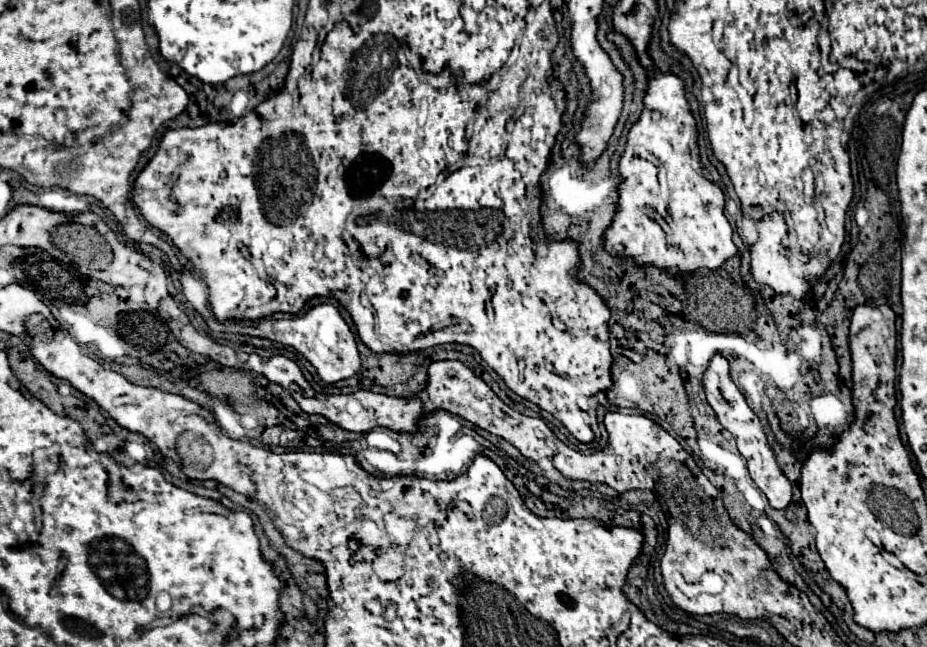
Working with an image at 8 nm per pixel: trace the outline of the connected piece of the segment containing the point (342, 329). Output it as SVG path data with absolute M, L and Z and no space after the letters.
M316 304L302 316L275 321L274 328L268 332L268 338L272 336L280 336L280 343L294 346L308 362L312 362L320 380L324 380L326 384L350 378L360 368L360 354L356 348L354 334L332 304Z

